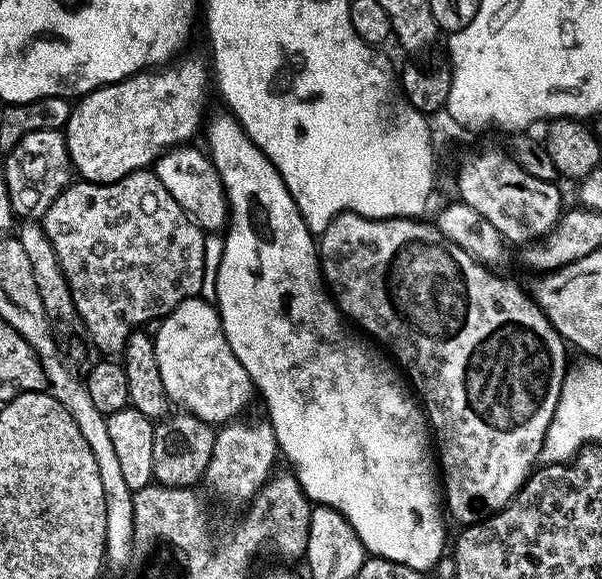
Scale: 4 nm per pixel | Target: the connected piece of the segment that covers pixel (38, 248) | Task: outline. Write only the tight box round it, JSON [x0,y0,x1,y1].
[18,221,98,373]

